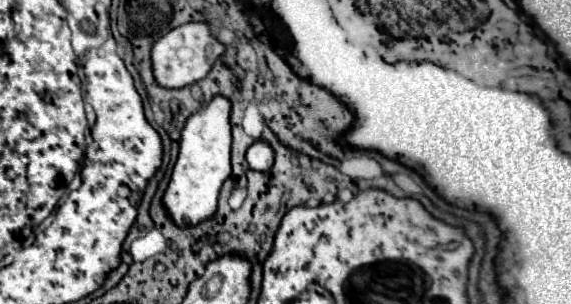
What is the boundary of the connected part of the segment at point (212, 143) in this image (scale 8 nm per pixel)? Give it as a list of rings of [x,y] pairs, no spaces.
[[[215,95],[205,107],[195,111],[183,131],[179,141],[179,157],[173,167],[169,187],[163,195],[163,205],[169,217],[179,227],[197,225],[211,219],[217,211],[217,197],[221,185],[231,177],[231,101],[223,95]]]

